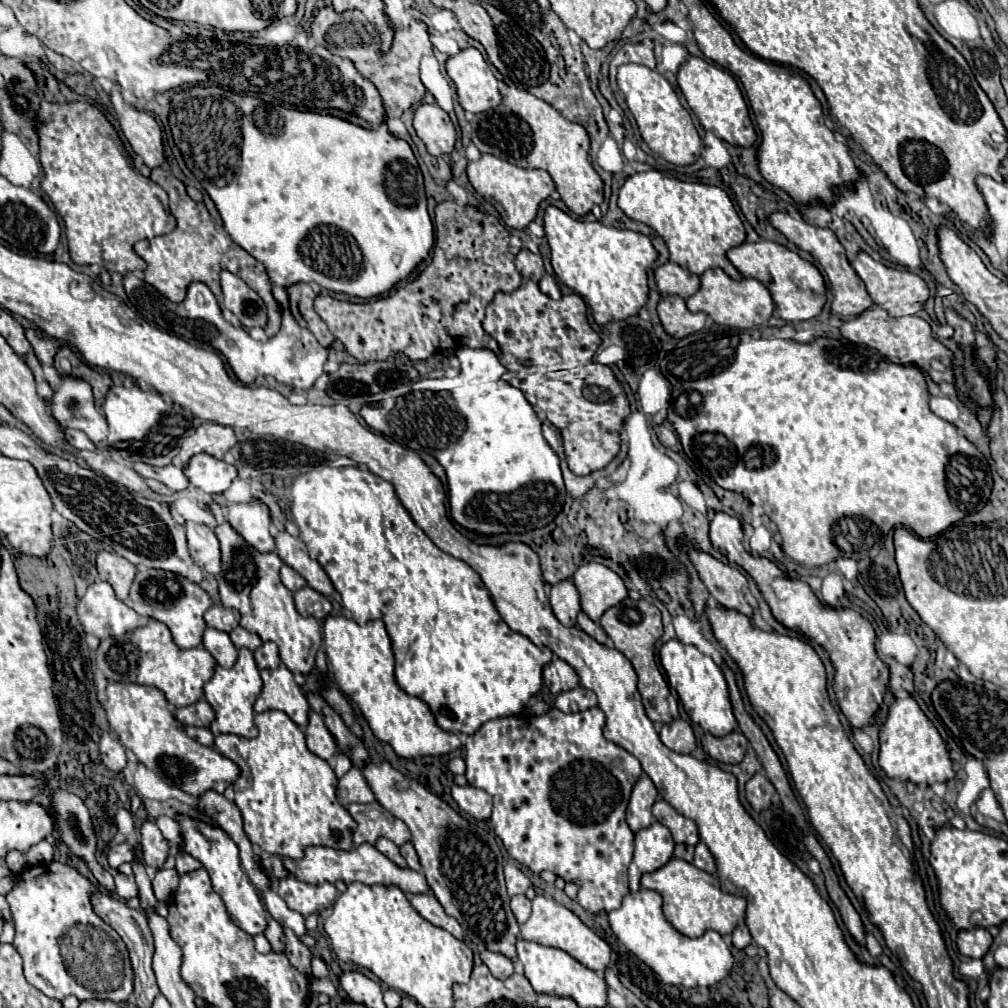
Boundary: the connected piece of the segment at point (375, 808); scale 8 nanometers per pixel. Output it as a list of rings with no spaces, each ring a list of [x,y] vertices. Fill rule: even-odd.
[[[378,802],[350,804],[348,812],[358,824],[358,828],[354,832],[356,846],[362,842],[374,844],[374,840],[378,836],[392,840],[396,846],[402,846],[404,842],[410,840],[410,830],[406,828],[406,824],[402,820],[394,818],[390,812],[386,812]]]

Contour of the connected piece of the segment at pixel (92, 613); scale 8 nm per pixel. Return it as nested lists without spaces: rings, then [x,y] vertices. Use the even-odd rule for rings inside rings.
[[[94,582],[88,586],[84,598],[78,602],[78,618],[82,626],[98,638],[122,636],[148,624],[148,618],[136,614],[116,598],[108,582]]]

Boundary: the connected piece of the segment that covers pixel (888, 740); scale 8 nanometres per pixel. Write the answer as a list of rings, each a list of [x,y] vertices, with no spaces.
[[[912,696],[896,700],[888,710],[888,720],[880,730],[880,768],[890,778],[902,778],[914,784],[948,782],[956,776],[946,742]]]

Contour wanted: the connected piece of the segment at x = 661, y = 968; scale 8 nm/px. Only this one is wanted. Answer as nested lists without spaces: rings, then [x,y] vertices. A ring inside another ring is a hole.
[[[640,888],[638,892],[628,892],[618,910],[608,914],[610,926],[624,946],[648,964],[662,982],[674,986],[712,986],[718,984],[732,968],[732,954],[722,936],[714,930],[706,930],[700,938],[688,938],[680,934],[662,914],[662,896],[656,890]]]

